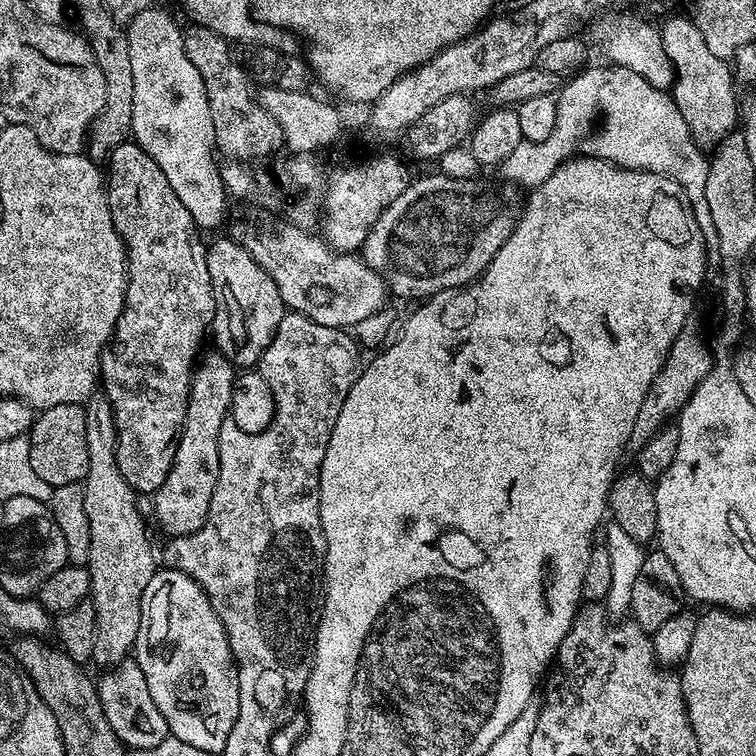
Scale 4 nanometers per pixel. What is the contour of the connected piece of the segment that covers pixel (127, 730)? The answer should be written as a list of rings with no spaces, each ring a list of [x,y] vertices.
[[[129,658],[115,665],[111,670],[99,677],[100,701],[106,714],[106,722],[110,722],[110,730],[120,739],[128,750],[150,750],[162,741],[169,739],[170,733],[166,718],[162,718],[162,710],[150,698],[150,690],[146,686],[146,678],[136,665],[135,659]]]

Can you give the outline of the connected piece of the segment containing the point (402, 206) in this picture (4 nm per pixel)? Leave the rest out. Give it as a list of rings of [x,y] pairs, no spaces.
[[[443,174],[413,179],[388,209],[380,215],[370,230],[362,249],[362,259],[388,285],[389,293],[409,296],[415,302],[423,301],[447,288],[462,288],[472,283],[487,268],[498,250],[512,236],[520,223],[522,211],[521,189],[513,183],[479,184],[479,179],[455,180]]]

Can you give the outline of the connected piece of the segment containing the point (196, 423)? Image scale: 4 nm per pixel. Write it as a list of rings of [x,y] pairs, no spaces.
[[[219,350],[205,351],[199,357],[192,370],[192,381],[188,387],[188,405],[186,418],[182,426],[182,434],[178,442],[178,450],[174,454],[174,462],[170,466],[170,474],[166,474],[166,482],[154,493],[156,500],[156,520],[169,537],[189,536],[197,532],[208,520],[210,498],[214,498],[216,483],[220,480],[220,459],[218,458],[218,434],[222,434],[222,426],[229,419],[232,411],[232,391],[238,375],[237,369]]]

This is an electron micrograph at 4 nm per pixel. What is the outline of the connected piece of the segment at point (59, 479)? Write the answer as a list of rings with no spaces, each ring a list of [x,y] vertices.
[[[63,404],[43,409],[33,419],[27,438],[30,446],[30,466],[34,466],[34,474],[38,474],[38,478],[51,484],[53,488],[67,484],[79,484],[83,481],[90,462],[90,454],[86,446],[86,408],[84,404]]]

